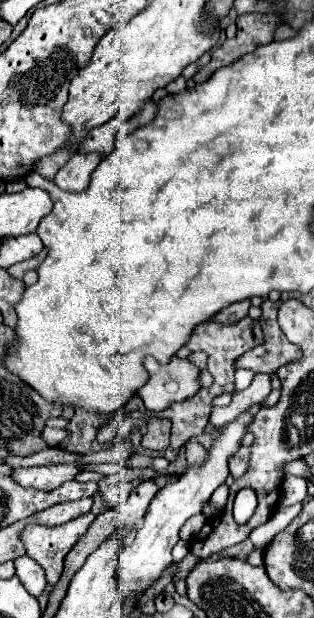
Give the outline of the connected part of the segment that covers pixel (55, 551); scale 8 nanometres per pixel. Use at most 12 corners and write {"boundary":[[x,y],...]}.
{"boundary":[[96,514],[22,532],[26,554],[58,582],[66,554]]}

